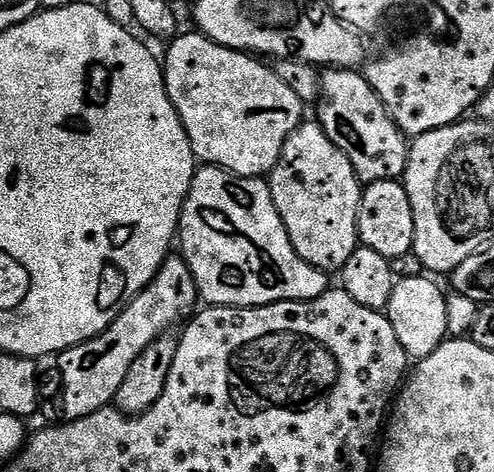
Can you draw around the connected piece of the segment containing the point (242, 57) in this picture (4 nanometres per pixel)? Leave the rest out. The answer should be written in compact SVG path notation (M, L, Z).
M191 31L185 36L177 35L169 43L173 44L169 46L168 53L162 56L162 67L170 102L174 102L182 118L182 126L190 138L197 161L224 168L236 176L267 177L279 162L290 134L305 119L304 101L298 98L298 94L294 94L294 90L290 90L290 86L286 86L286 82L282 82L282 78L278 78L276 71L269 65L267 68L259 64L264 62L255 55L235 52L233 48L216 44L199 31Z

